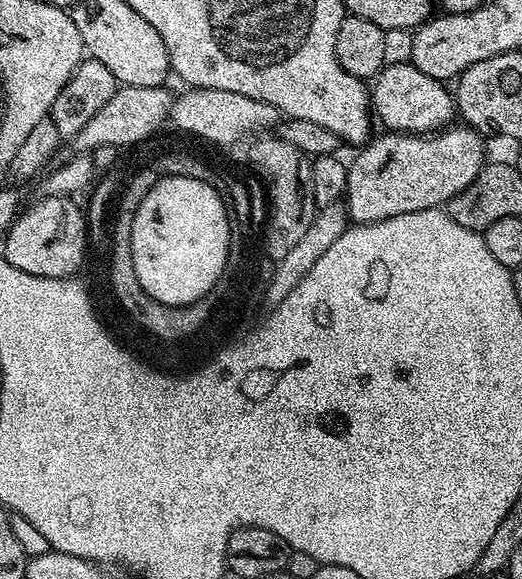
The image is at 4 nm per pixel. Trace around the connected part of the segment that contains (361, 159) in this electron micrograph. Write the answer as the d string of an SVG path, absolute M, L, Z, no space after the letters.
M453 124L428 134L379 134L360 147L348 163L343 205L357 224L444 207L479 176L487 162L486 139L472 126Z

